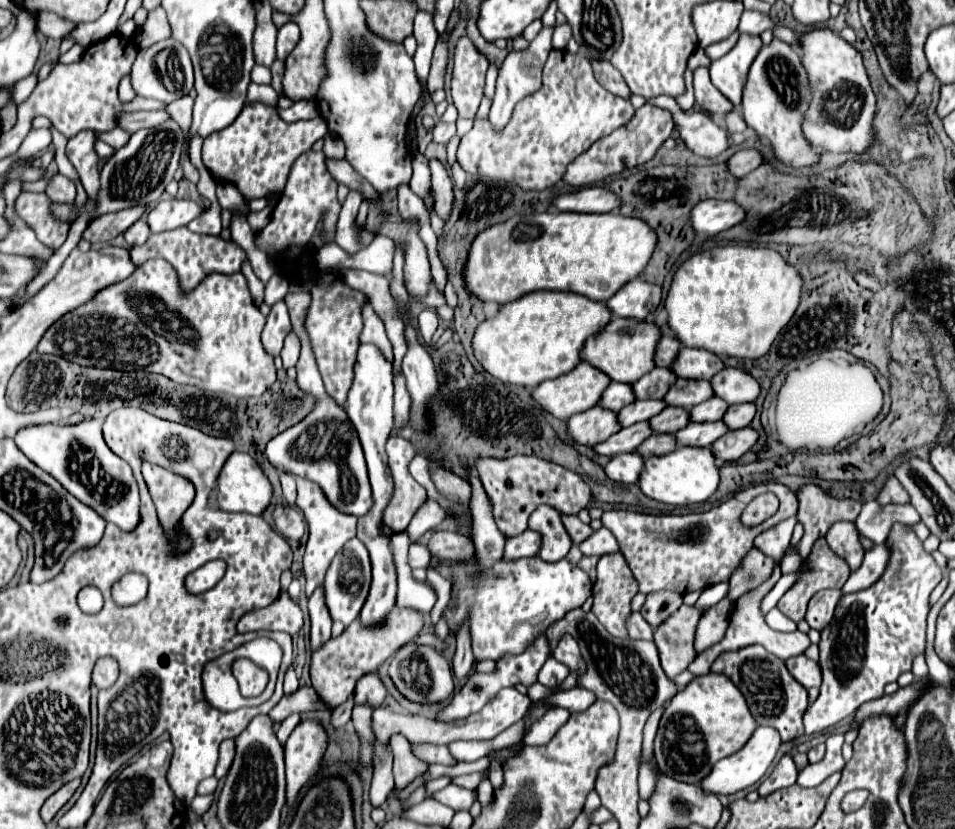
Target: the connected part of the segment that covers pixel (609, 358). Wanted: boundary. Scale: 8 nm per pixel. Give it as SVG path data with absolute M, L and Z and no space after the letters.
M616 317L606 325L606 329L602 329L600 333L596 333L594 337L590 337L584 343L584 347L580 351L580 359L590 363L592 367L596 367L598 371L606 373L612 381L632 385L642 375L646 375L654 369L654 351L656 351L656 343L658 343L660 335L662 335L662 331L656 323L650 323L650 321L636 323L632 319Z

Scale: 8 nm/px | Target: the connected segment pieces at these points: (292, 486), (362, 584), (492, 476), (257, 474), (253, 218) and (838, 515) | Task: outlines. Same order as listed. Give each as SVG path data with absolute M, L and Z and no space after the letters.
M280 473L280 481L282 481L282 491L284 491L284 499L294 505L296 501L296 481L292 475L286 475L286 473Z
M352 539L340 549L326 573L324 587L326 587L326 603L334 621L342 621L346 627L358 617L366 595L368 595L368 575L370 575L370 557L368 549L360 539Z
M514 455L510 459L476 459L474 467L490 499L494 521L504 537L514 537L526 531L526 521L540 503L554 507L560 515L578 515L592 497L590 487L578 473L546 459L528 455Z
M234 451L218 477L218 505L222 511L246 511L260 515L272 497L272 487L258 463Z
M266 207L260 213L250 213L248 215L248 223L250 223L250 227L252 227L254 233L262 231L270 223L270 213L272 213L272 207Z
M806 485L798 491L798 521L804 523L804 537L796 545L796 553L806 559L814 541L830 529L838 519L854 521L860 513L860 503L854 499L834 499L816 485Z

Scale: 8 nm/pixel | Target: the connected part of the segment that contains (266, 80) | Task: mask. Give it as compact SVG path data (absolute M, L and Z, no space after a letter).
M256 65L256 67L252 69L252 81L254 81L254 83L262 83L262 85L270 85L270 81L272 81L270 69L264 67L264 65Z

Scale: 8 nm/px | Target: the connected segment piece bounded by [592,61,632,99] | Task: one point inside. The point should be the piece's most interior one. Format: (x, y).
(608, 77)

